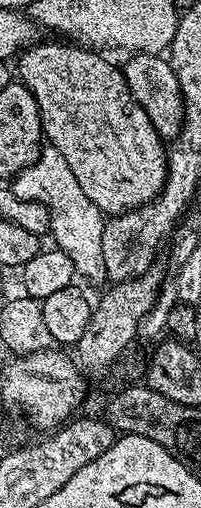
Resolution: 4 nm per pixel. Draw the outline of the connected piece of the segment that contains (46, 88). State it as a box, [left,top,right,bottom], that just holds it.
[16,42,168,217]

